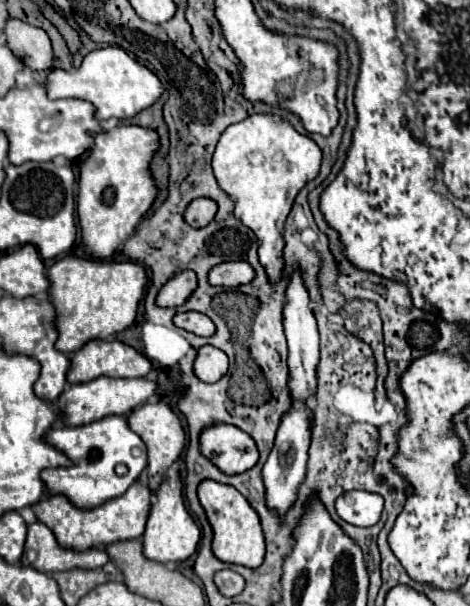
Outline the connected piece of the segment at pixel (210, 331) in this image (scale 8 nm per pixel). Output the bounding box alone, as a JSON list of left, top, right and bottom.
[173,311,215,337]

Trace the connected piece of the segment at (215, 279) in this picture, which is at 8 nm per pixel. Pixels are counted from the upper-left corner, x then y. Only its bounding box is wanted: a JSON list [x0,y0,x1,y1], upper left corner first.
[209,261,255,289]

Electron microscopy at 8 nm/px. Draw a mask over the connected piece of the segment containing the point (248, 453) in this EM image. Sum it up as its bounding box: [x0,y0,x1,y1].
[201,425,257,475]

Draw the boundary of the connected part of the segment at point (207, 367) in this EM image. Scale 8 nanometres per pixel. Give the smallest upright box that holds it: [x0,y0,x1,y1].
[195,345,229,383]

